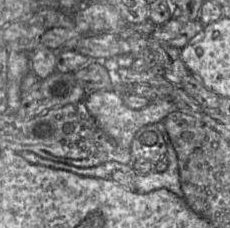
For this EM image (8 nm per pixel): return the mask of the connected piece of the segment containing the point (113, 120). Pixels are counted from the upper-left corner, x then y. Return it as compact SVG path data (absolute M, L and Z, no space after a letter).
M107 90L88 93L84 99L86 107L97 125L121 148L129 149L135 133L148 124L156 124L177 109L169 98L156 99L141 109L131 109L123 102L122 95Z

